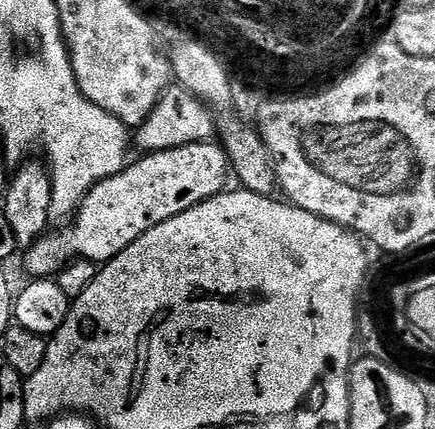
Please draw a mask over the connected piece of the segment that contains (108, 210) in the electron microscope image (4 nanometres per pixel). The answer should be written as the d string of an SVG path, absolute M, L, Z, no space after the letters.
M217 143L145 153L135 161L126 164L123 172L95 183L82 199L71 223L62 224L65 225L62 229L46 232L30 249L24 250L25 269L30 278L52 278L78 258L94 263L110 261L131 247L139 235L147 235L151 227L159 227L159 223L167 223L167 219L183 215L183 211L226 192L228 185L225 184L231 181L229 156Z

